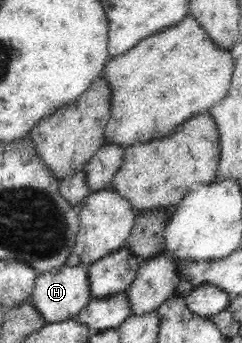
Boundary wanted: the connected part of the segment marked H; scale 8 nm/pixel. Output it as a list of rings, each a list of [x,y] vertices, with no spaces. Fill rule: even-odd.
[[[82,264],[76,266],[61,266],[50,271],[38,273],[31,303],[41,313],[47,323],[61,322],[76,318],[82,308],[92,299],[87,267]]]

